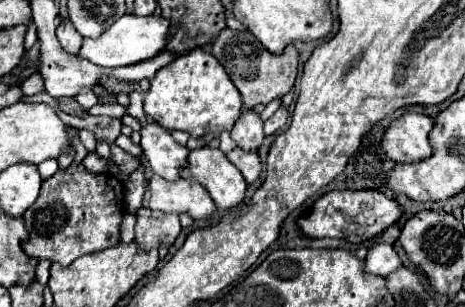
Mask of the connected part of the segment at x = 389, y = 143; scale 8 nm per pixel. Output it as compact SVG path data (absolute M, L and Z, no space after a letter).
M406 111L402 117L394 119L382 135L380 147L392 161L414 163L430 157L432 149L428 143L428 133L434 121L422 113Z

